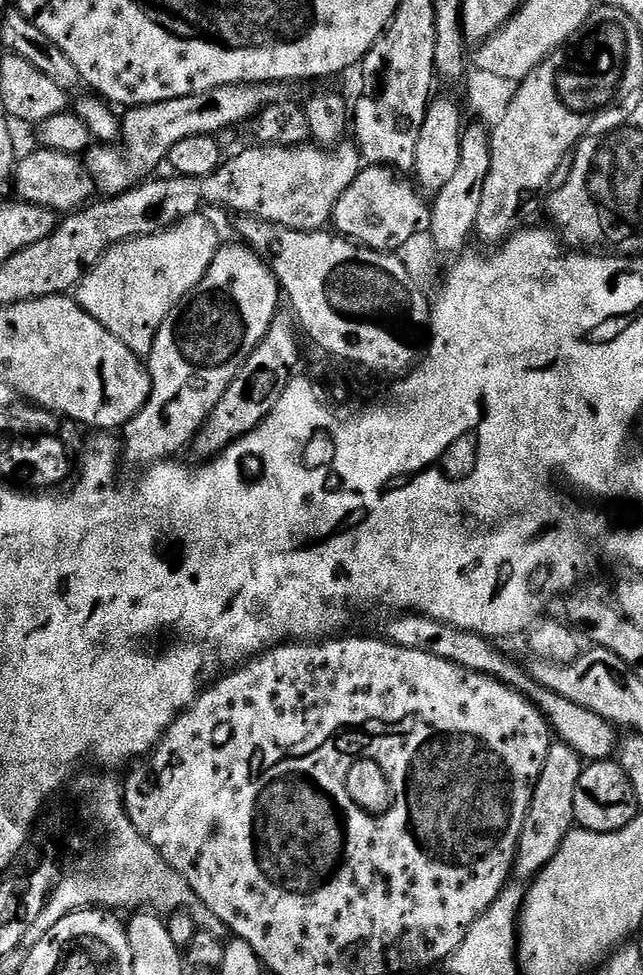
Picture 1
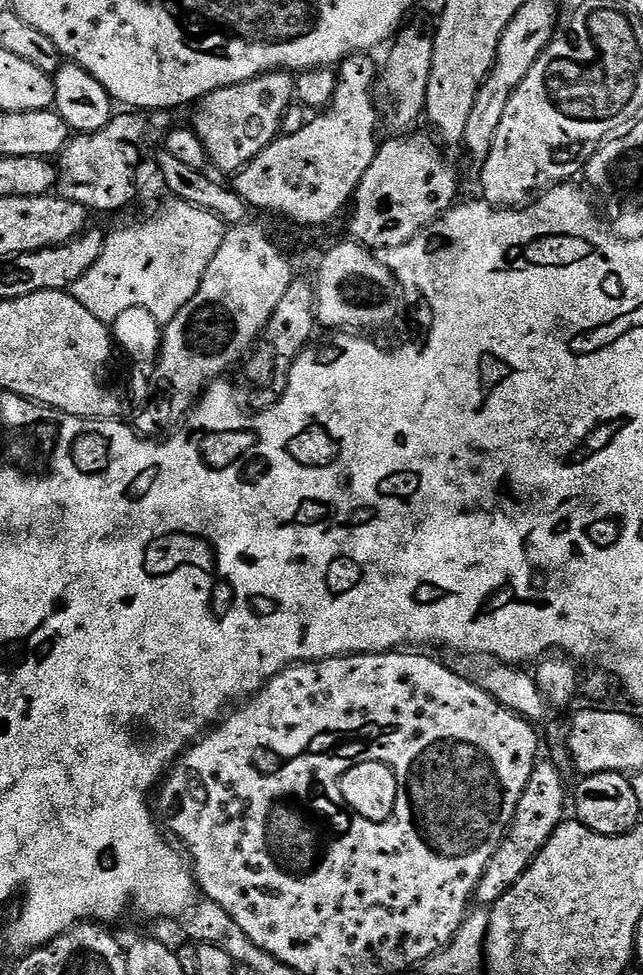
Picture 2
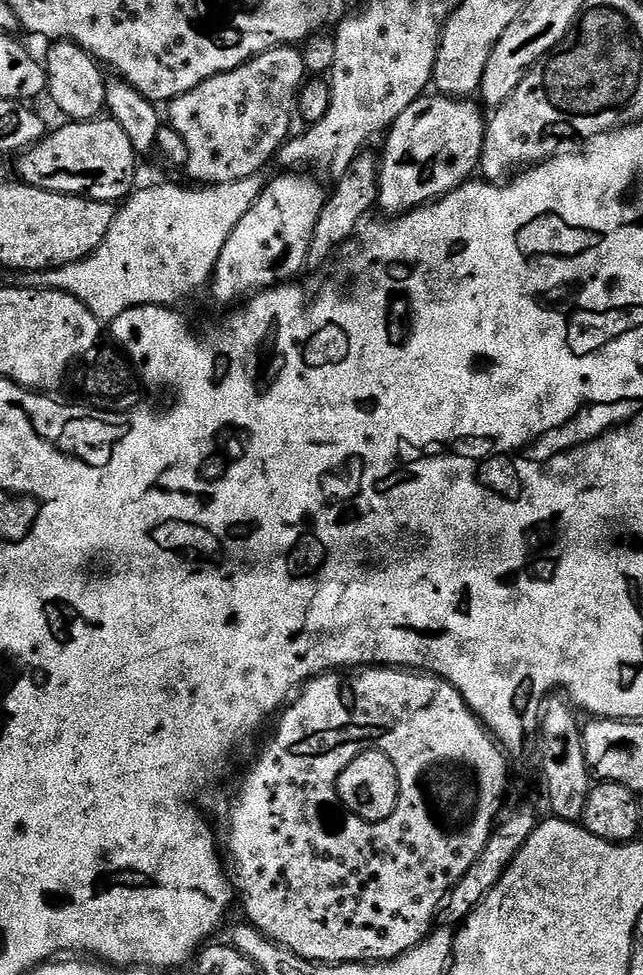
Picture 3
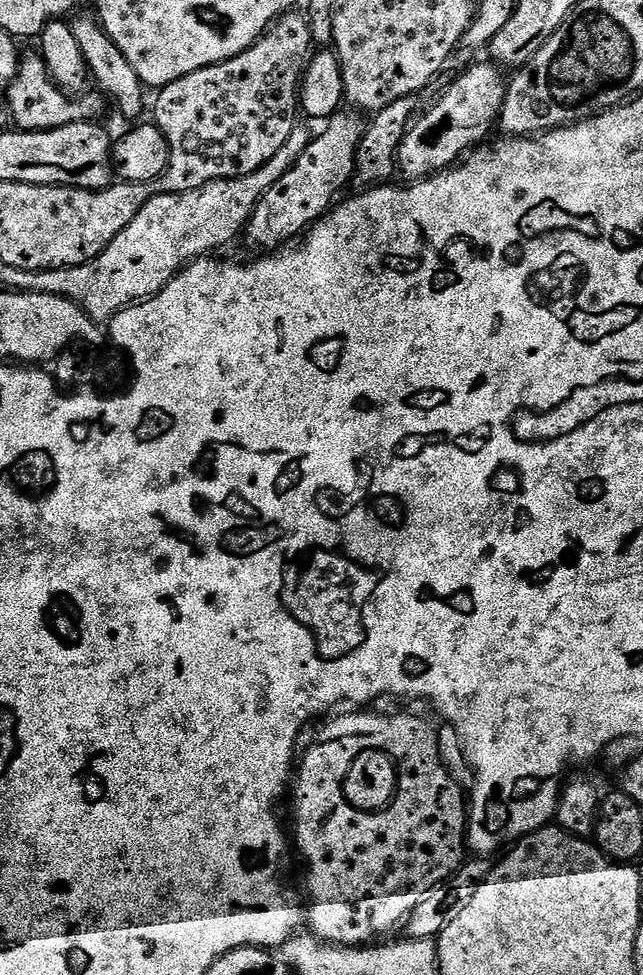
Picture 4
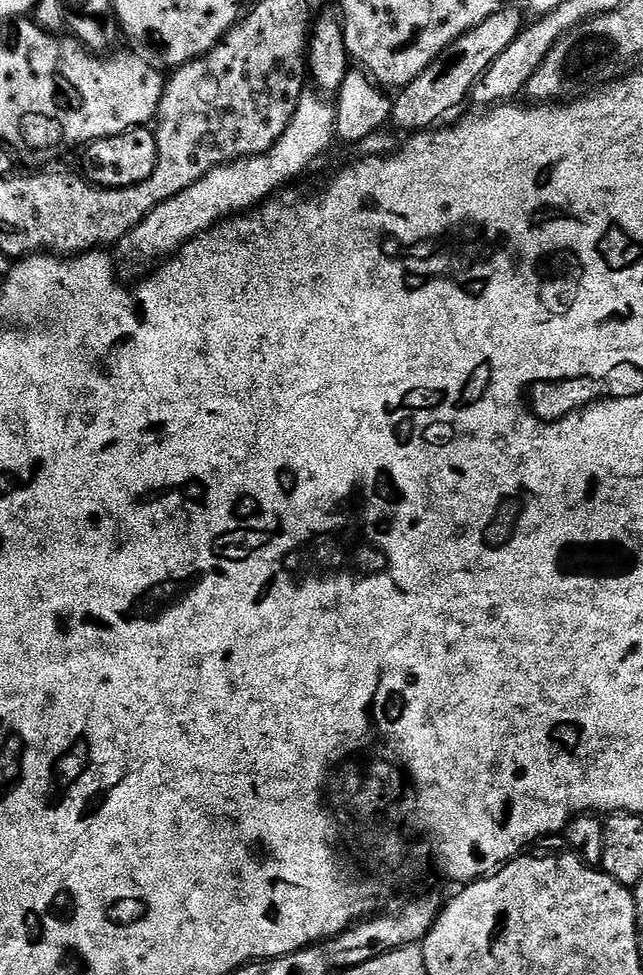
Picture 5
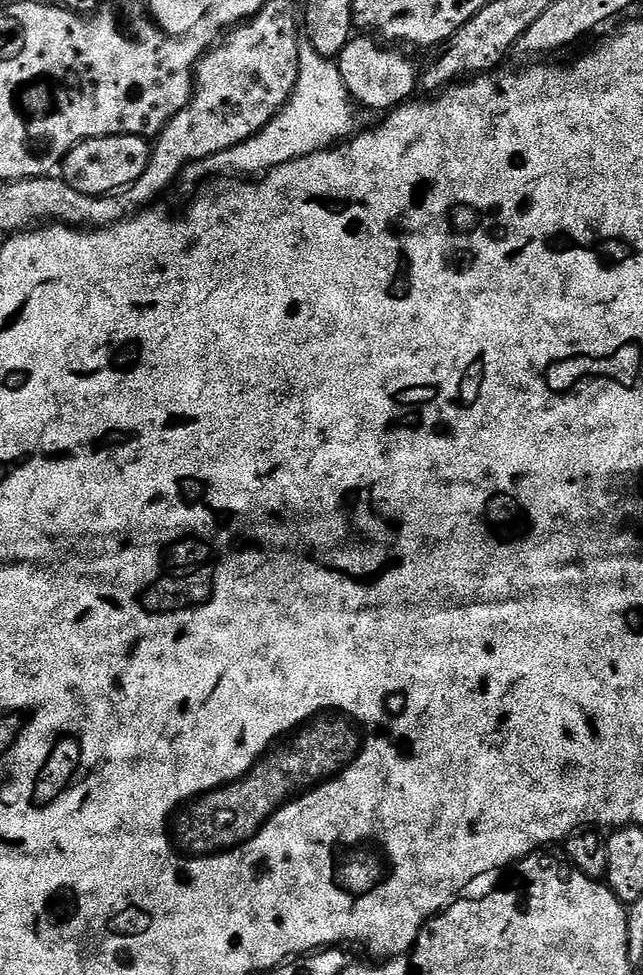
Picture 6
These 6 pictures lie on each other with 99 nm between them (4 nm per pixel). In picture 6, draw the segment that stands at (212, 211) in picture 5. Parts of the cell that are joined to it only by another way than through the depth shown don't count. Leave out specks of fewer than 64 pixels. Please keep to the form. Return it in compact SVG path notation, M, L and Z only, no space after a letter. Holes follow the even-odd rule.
M306 38L301 39L300 53L298 54L298 82L294 82L294 90L282 106L282 110L268 123L257 136L246 138L238 146L230 146L230 150L214 154L210 158L198 161L191 165L190 173L196 180L203 176L208 178L259 178L265 172L274 170L286 162L294 162L298 158L306 158L315 152L321 152L327 148L339 145L356 135L358 125L356 125L357 105L352 99L352 95L346 90L346 82L342 82L339 63L333 57L318 54L312 43Z

